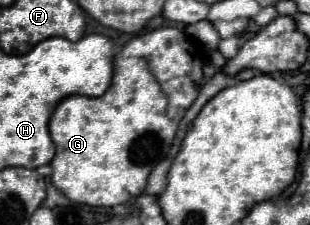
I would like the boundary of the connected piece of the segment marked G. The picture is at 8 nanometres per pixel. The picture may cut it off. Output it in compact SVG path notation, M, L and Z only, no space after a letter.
M164 25L149 30L147 33L143 33L143 35L133 37L133 39L121 49L121 53L115 55L113 83L111 83L111 87L109 87L101 97L67 97L67 99L63 99L63 101L55 107L55 111L53 111L53 115L51 115L49 121L50 136L55 147L57 147L55 157L53 157L53 161L49 163L51 169L53 169L53 173L51 173L51 183L53 183L71 203L89 205L89 207L115 207L115 205L127 203L127 201L133 199L133 197L143 195L143 193L145 193L147 179L149 179L153 167L155 167L161 159L165 159L165 157L169 155L169 149L171 149L171 145L173 145L175 133L177 133L177 129L179 129L179 123L181 123L185 111L187 111L187 109L191 107L191 103L195 101L195 97L197 97L197 93L199 93L199 87L201 87L203 83L205 83L205 79L203 79L203 61L201 61L201 57L197 55L193 43L191 43L191 41L187 39L187 35L183 33L183 29Z

